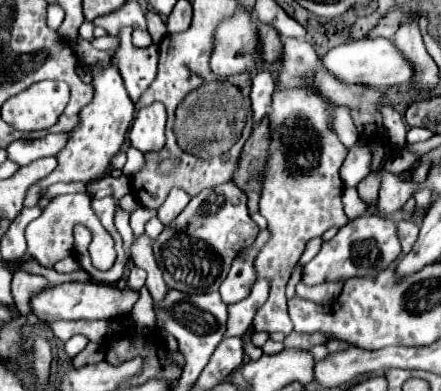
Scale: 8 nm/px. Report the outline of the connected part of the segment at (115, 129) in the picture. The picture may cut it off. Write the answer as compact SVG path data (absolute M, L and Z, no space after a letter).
M82 39L72 41L72 45L74 45L76 55L84 63L100 61L104 65L104 71L100 75L96 75L94 81L92 81L92 85L94 85L94 99L92 99L90 105L86 105L82 109L80 125L70 133L68 145L56 155L58 167L46 179L42 179L38 185L30 187L30 191L28 191L26 199L24 199L24 207L36 205L40 189L50 187L52 183L58 183L58 181L64 181L64 183L70 183L70 181L92 183L92 181L98 181L100 177L104 177L108 170L110 159L116 153L120 153L120 149L122 149L122 145L126 141L126 133L128 133L128 129L130 129L130 125L134 121L134 103L130 101L130 95L124 89L124 81L122 81L120 73L114 67L110 67L112 53L98 51L88 41L82 41Z

